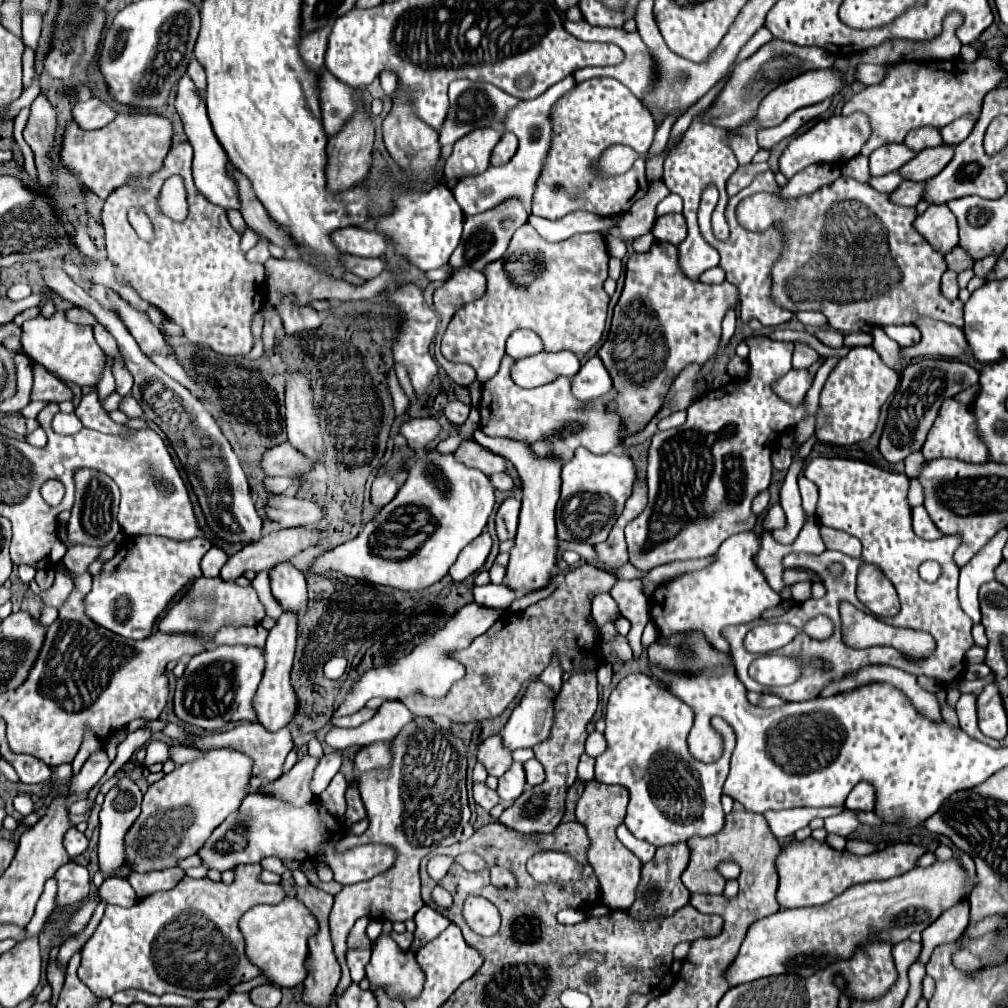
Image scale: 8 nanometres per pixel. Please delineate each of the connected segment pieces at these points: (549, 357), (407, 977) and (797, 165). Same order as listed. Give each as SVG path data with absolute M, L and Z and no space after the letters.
M560 350L554 354L534 354L514 364L512 380L522 388L534 388L556 380L558 376L574 378L580 370L580 360L570 350Z
M384 932L376 938L372 958L366 966L366 976L370 978L372 990L376 986L382 986L394 1000L418 996L424 980L416 966L414 954L400 950L400 946L390 938L390 934Z
M854 112L850 116L830 116L826 120L816 122L810 130L806 130L802 136L796 136L782 152L778 166L780 172L786 178L792 178L796 172L804 170L810 164L818 164L818 162L826 162L826 164L844 164L850 158L854 158L856 154L860 154L862 146L866 144L866 140L870 138L870 120L866 114L862 112Z

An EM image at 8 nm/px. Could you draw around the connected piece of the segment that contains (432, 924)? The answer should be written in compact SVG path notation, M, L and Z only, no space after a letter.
M422 906L416 912L414 922L416 922L416 932L414 932L414 942L410 946L412 952L422 948L422 944L428 944L430 940L434 940L450 924L450 920L446 920L438 910L428 908L428 906Z

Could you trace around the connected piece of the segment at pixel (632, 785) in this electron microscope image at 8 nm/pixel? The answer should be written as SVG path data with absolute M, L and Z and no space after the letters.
M628 674L618 682L618 686L612 690L608 698L608 708L606 708L606 730L604 736L608 740L608 750L596 758L596 780L604 784L618 784L628 788L630 800L628 800L628 810L626 810L626 820L624 824L628 830L656 848L668 846L668 844L678 844L686 842L692 836L712 836L718 834L724 828L724 810L720 804L722 798L722 786L728 776L728 766L730 766L730 756L736 744L736 734L726 720L720 716L712 718L712 726L722 734L724 738L724 754L720 760L712 764L698 762L690 756L688 752L688 732L694 722L694 710L684 704L682 700L674 698L660 682L656 682L652 676L646 674Z

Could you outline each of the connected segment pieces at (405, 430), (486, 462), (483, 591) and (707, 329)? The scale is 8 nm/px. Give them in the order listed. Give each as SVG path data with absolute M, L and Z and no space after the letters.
M412 418L400 426L400 434L412 450L420 450L436 440L440 434L440 424L434 418Z
M466 440L456 450L458 460L462 460L470 468L482 470L486 476L492 476L496 472L506 472L506 458L500 454L490 452L488 448L480 446L476 440Z
M504 582L502 584L486 584L486 586L476 586L474 588L474 600L478 604L486 604L490 608L510 608L510 604L514 602L516 594L512 588L508 588Z
M654 242L652 248L644 254L632 254L626 262L626 284L622 290L622 296L614 308L612 328L608 334L608 340L600 348L600 358L610 368L610 376L614 380L614 388L618 390L618 398L614 402L614 408L624 418L626 434L640 432L654 414L662 408L664 396L668 394L674 378L684 370L690 362L704 364L720 344L720 324L730 308L736 308L738 304L738 288L730 282L722 284L704 284L694 282L686 276L682 276L682 270L678 268L678 254L676 246L666 242Z

